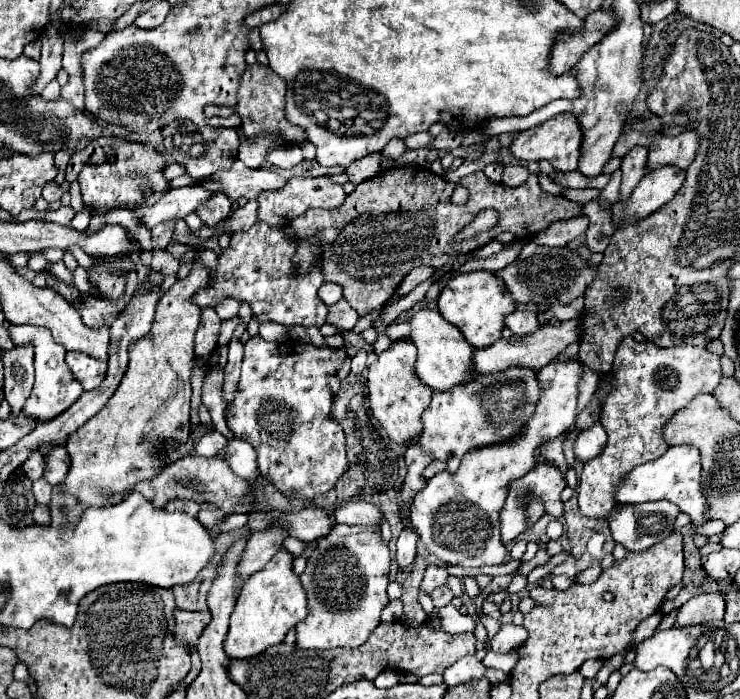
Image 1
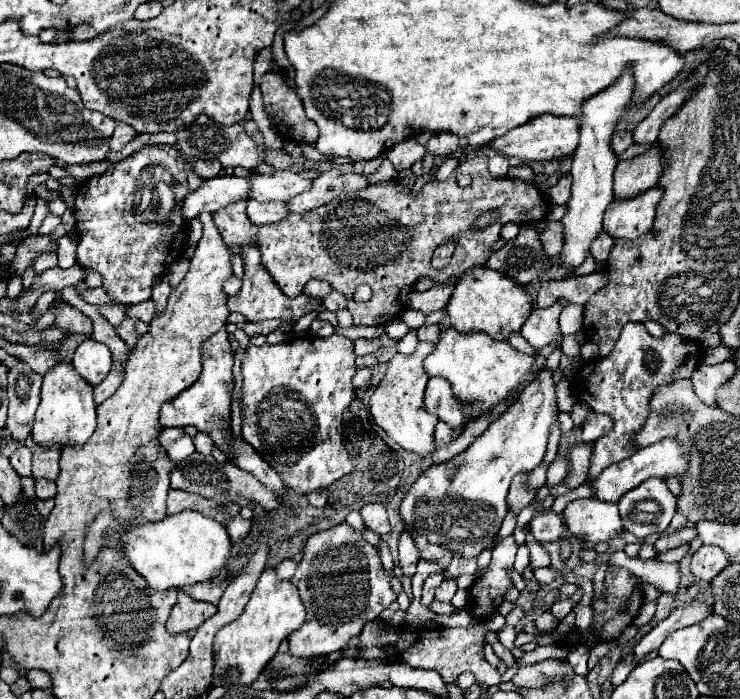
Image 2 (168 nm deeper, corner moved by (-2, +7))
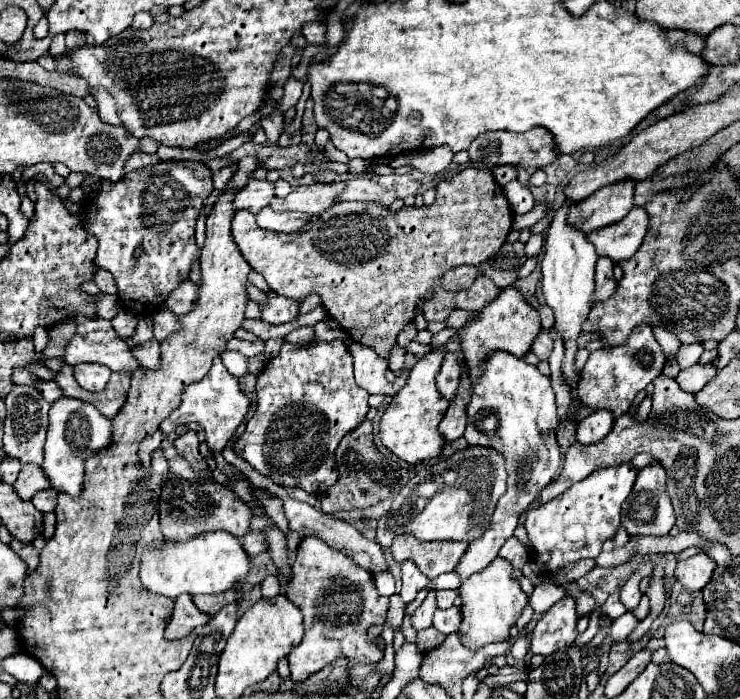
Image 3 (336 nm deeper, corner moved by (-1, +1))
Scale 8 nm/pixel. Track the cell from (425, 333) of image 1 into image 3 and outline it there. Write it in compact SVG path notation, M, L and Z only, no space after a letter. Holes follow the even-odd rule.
M496 350L484 360L478 380L470 382L470 390L472 396L466 406L468 422L464 438L472 446L490 446L504 454L508 490L498 500L490 528L482 534L482 538L472 542L466 554L460 558L456 572L462 580L466 580L474 572L484 570L484 566L488 566L498 556L502 544L510 536L514 536L520 514L530 508L530 504L538 498L542 486L550 484L560 466L560 446L556 442L556 426L560 424L560 420L556 416L554 392L548 376L542 376L536 366L526 364L522 358L516 358L514 354L508 354L504 350ZM490 416L498 420L492 432L484 430L482 426L482 422Z

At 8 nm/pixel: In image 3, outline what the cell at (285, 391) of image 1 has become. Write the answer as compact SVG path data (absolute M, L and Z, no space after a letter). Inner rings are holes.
M342 340L314 342L314 344L308 344L308 346L294 346L294 344L284 342L280 354L278 354L276 358L268 360L266 366L262 368L262 372L258 374L256 394L258 394L256 412L254 412L252 418L248 420L244 434L236 440L234 452L236 452L240 458L244 458L246 462L250 462L260 474L272 478L272 480L274 480L278 486L282 486L282 488L302 488L302 490L306 490L306 492L310 492L310 494L324 494L330 486L336 484L336 460L334 460L334 450L336 450L338 442L342 440L342 436L344 436L348 430L356 428L356 426L364 420L364 416L366 416L366 412L368 412L368 396L370 396L370 394L368 394L366 390L362 390L360 386L356 386L354 376L352 376L352 356L348 354L344 342L342 342Z

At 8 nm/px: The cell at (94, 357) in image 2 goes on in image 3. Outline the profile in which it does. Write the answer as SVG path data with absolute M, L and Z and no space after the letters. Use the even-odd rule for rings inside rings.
M76 364L74 366L74 376L78 380L78 384L90 392L100 392L106 388L106 382L110 378L108 366L100 366L100 364Z

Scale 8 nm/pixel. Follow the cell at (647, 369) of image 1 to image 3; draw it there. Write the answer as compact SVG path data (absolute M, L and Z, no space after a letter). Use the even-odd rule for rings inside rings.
M648 324L636 326L628 340L616 348L600 348L590 354L582 378L578 382L578 398L590 410L606 408L614 414L614 418L626 414L632 406L634 396L652 384L664 368L664 352L660 350L658 342L654 340L652 328Z

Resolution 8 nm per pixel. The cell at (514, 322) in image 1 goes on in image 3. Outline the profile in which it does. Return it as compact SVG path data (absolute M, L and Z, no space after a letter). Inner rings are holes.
M542 328L532 344L532 352L540 358L540 360L548 360L550 352L552 352L552 346L554 346L554 340L552 340L552 334L548 328Z

